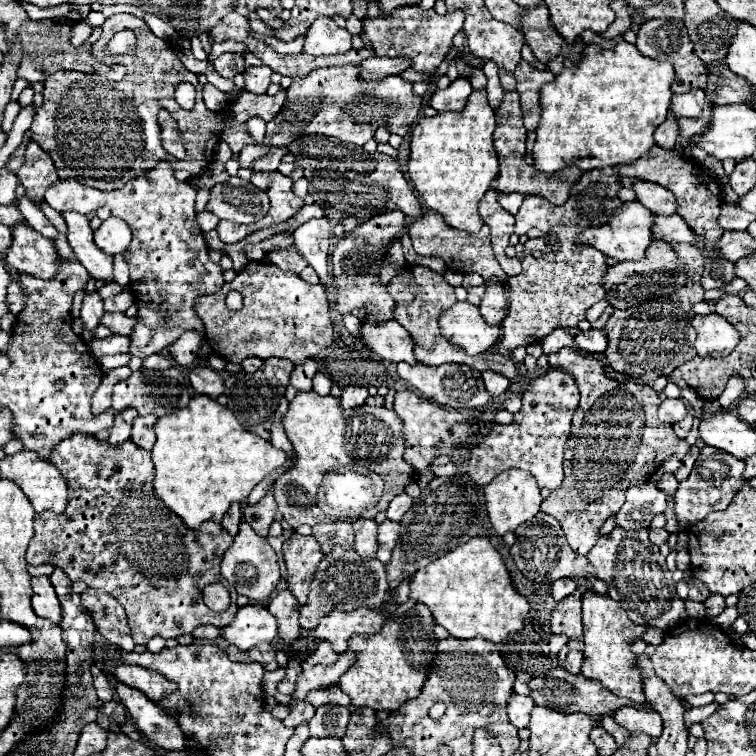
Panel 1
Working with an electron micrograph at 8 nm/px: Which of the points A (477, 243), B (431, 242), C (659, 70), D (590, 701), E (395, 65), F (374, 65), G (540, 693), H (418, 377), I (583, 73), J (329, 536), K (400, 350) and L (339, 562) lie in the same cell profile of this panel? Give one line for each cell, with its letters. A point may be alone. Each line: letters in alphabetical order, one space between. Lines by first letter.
A B
C I
D G
E F
H
J
K
L

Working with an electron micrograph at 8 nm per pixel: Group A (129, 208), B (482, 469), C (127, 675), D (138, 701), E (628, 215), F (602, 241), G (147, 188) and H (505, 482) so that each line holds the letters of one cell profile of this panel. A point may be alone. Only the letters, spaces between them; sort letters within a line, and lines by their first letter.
A G
B
C
D
E F
H

